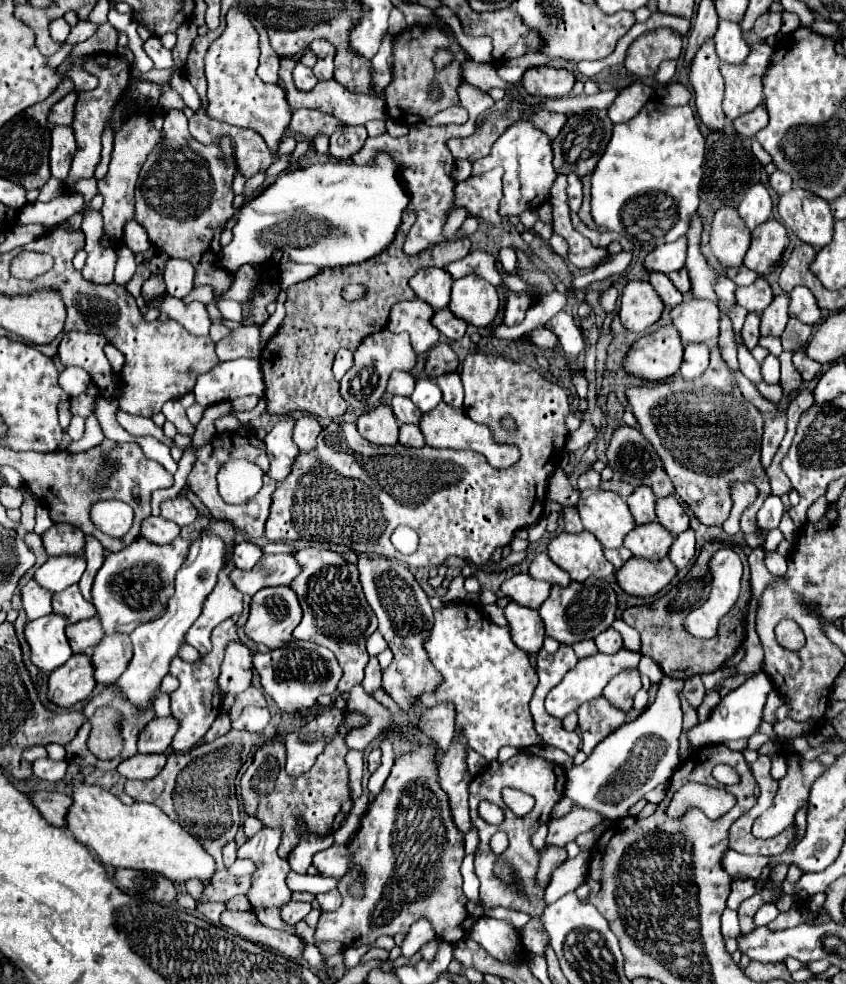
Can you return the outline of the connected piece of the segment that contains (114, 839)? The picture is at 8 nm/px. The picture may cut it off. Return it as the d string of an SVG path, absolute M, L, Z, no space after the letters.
M80 783L74 787L72 807L66 815L66 829L92 853L96 853L102 865L110 865L114 869L128 867L154 871L168 877L172 883L184 883L188 879L208 883L214 873L214 859L160 807L140 801L126 805L116 795L96 785Z

